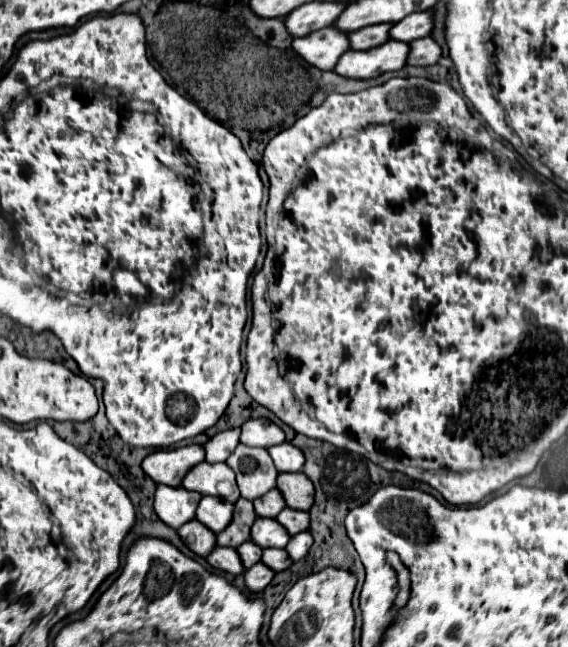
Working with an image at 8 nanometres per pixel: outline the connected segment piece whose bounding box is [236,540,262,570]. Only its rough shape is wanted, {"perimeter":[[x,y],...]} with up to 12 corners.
{"perimeter":[[252,540],[238,546],[246,570],[260,562],[262,548]]}

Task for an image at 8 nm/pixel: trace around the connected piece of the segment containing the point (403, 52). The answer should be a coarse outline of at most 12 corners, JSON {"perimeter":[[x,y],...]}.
{"perimeter":[[388,40],[348,50],[334,68],[348,78],[400,70],[410,44]]}

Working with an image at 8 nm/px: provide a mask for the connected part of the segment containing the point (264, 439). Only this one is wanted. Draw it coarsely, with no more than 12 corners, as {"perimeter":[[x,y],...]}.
{"perimeter":[[266,418],[242,424],[246,446],[282,444],[280,426]]}

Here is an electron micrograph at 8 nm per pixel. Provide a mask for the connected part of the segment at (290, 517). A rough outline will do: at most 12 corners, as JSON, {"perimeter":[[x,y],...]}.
{"perimeter":[[284,508],[276,520],[294,536],[310,528],[310,514]]}

